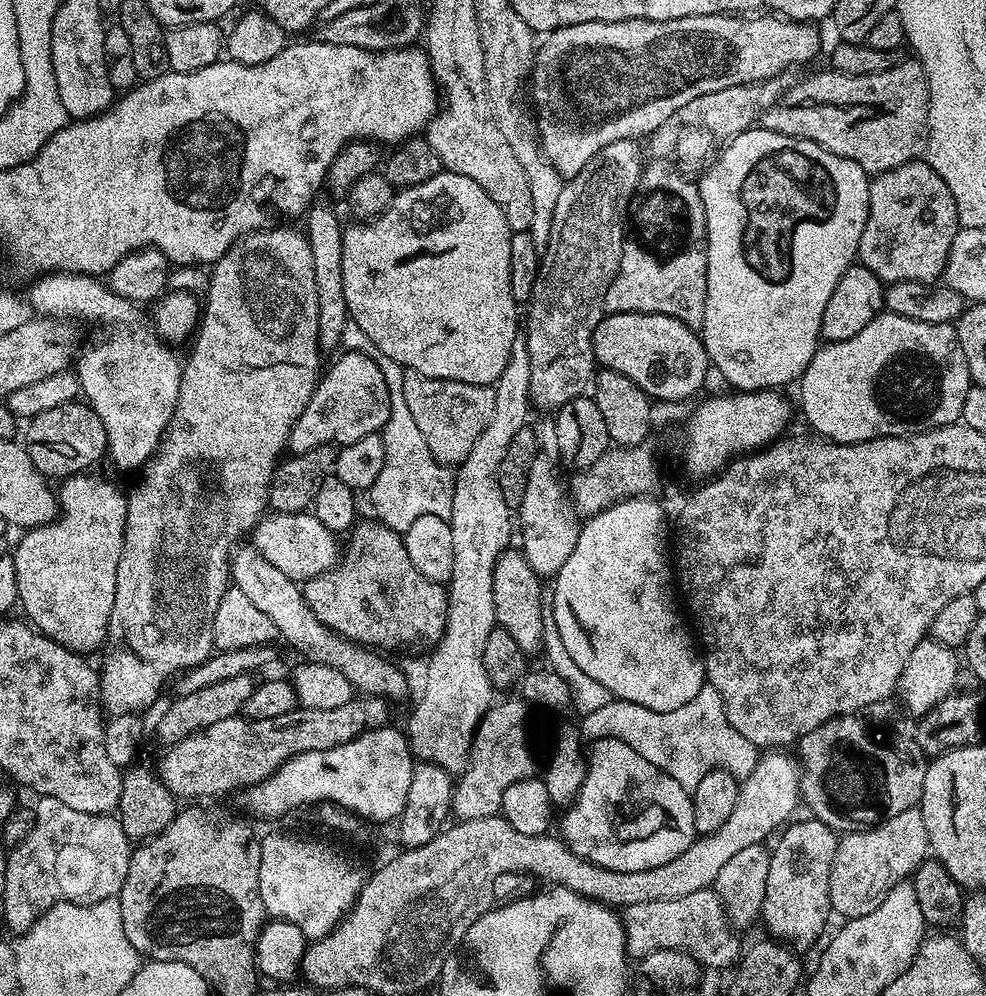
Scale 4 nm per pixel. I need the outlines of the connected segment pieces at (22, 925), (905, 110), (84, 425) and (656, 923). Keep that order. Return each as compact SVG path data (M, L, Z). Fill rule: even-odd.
M40 796L34 804L36 821L26 838L7 853L6 890L4 900L4 924L13 934L28 932L46 910L56 904L93 904L119 897L122 882L126 882L128 860L132 848L128 836L122 830L119 819L112 814L86 814L73 810L58 798Z
M901 59L890 70L882 70L878 74L847 76L835 70L827 71L816 72L805 80L797 79L791 88L785 90L782 98L770 106L770 110L760 115L759 127L774 134L786 134L790 138L814 142L830 150L830 154L838 154L862 166L862 170L869 174L894 170L925 155L928 147L928 79L919 60Z
M73 402L63 404L62 406L54 406L54 410L42 410L42 414L38 414L33 420L27 421L25 430L22 432L22 440L26 445L30 454L30 462L34 462L34 466L49 478L67 478L83 473L91 464L96 464L100 459L105 459L108 451L108 435L106 434L106 426L102 426L102 418L98 418L96 411L86 402Z
M711 887L669 901L645 902L623 909L626 952L639 958L654 954L656 948L677 948L689 952L705 969L728 968L740 960L742 945L737 929L724 913L724 903Z

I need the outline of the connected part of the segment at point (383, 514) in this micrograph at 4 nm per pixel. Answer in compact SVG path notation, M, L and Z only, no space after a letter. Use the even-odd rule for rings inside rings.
M388 388L390 394L390 418L382 429L386 446L386 463L382 465L382 474L370 490L375 519L395 532L403 533L410 525L422 518L422 514L434 514L438 518L452 519L452 486L454 472L451 467L437 462L430 454L418 425L406 406L406 394Z

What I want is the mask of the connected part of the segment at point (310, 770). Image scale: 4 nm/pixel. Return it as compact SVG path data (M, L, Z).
M393 726L370 728L358 738L330 750L310 750L290 758L270 778L261 784L247 789L248 804L260 816L284 816L303 804L319 806L325 802L336 804L347 812L354 812L361 821L381 822L395 820L406 806L406 794L410 794L410 778L414 767L414 753L408 743L408 737Z

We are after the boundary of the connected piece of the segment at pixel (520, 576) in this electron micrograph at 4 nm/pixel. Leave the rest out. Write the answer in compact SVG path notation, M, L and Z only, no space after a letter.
M505 550L494 566L494 610L496 622L522 646L526 654L539 653L544 646L546 592L540 589L542 577L530 566L523 551Z

